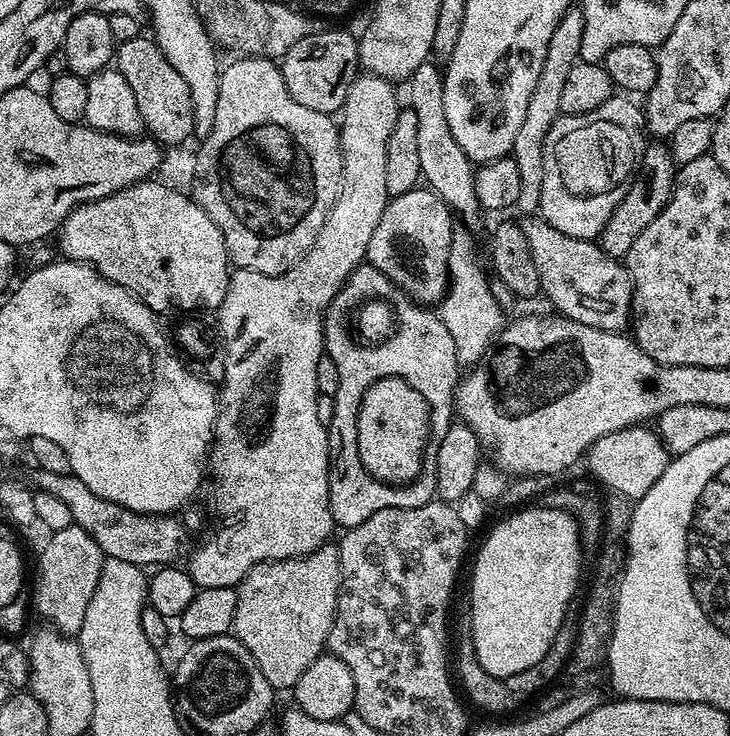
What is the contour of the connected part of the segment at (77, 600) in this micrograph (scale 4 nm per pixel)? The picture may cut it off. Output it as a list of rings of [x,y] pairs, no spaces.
[[[72,523],[66,526],[66,530],[58,530],[47,538],[49,540],[45,542],[44,549],[41,550],[40,557],[36,560],[36,604],[34,600],[34,608],[35,611],[37,608],[48,619],[45,621],[57,632],[76,638],[82,630],[82,618],[86,618],[86,606],[90,604],[90,598],[94,596],[106,557],[98,546],[98,542],[94,542],[94,538],[90,538],[90,534],[86,534],[86,530],[82,530],[77,524]]]

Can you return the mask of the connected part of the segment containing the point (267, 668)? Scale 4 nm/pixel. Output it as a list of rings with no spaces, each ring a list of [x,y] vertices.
[[[332,542],[305,556],[255,564],[240,580],[232,632],[250,650],[273,690],[295,689],[306,666],[325,651],[339,589],[340,549]]]

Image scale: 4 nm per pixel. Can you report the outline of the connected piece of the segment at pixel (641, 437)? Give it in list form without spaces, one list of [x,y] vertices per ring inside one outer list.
[[[633,426],[623,428],[617,432],[606,434],[598,438],[589,446],[586,453],[588,468],[592,476],[604,488],[609,488],[609,493],[617,496],[626,496],[635,502],[662,478],[670,459],[666,446],[660,441],[660,437],[648,426]]]

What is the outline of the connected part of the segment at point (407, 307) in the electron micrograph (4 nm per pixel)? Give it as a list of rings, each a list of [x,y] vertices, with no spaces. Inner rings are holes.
[[[365,262],[356,266],[351,276],[348,277],[347,284],[332,299],[328,311],[324,313],[324,350],[338,366],[338,390],[334,397],[334,418],[326,426],[328,430],[328,493],[330,494],[333,525],[340,527],[341,524],[341,529],[344,530],[366,522],[366,518],[370,518],[370,514],[378,514],[378,510],[413,508],[432,501],[436,496],[436,455],[438,454],[438,446],[442,442],[442,434],[446,434],[448,425],[453,423],[454,420],[454,397],[458,383],[458,372],[456,376],[458,363],[456,361],[454,339],[450,336],[450,331],[446,330],[446,326],[443,325],[435,311],[404,298],[401,299],[400,312],[398,308],[398,319],[395,321],[392,333],[387,339],[380,343],[365,343],[354,338],[353,333],[350,331],[350,321],[361,305],[367,303],[368,300],[375,299],[392,302],[395,296],[398,296],[397,289],[389,284],[387,278],[373,264]],[[402,376],[406,376],[420,392],[424,392],[430,398],[432,406],[434,406],[434,442],[430,444],[430,450],[428,450],[424,476],[414,486],[410,486],[406,490],[390,490],[390,488],[384,488],[384,486],[372,482],[364,474],[360,464],[358,464],[356,442],[354,442],[354,436],[356,436],[356,432],[354,432],[354,416],[356,416],[358,398],[360,398],[362,390],[368,384],[376,386],[376,384],[386,382],[390,378],[398,378],[400,380]]]

